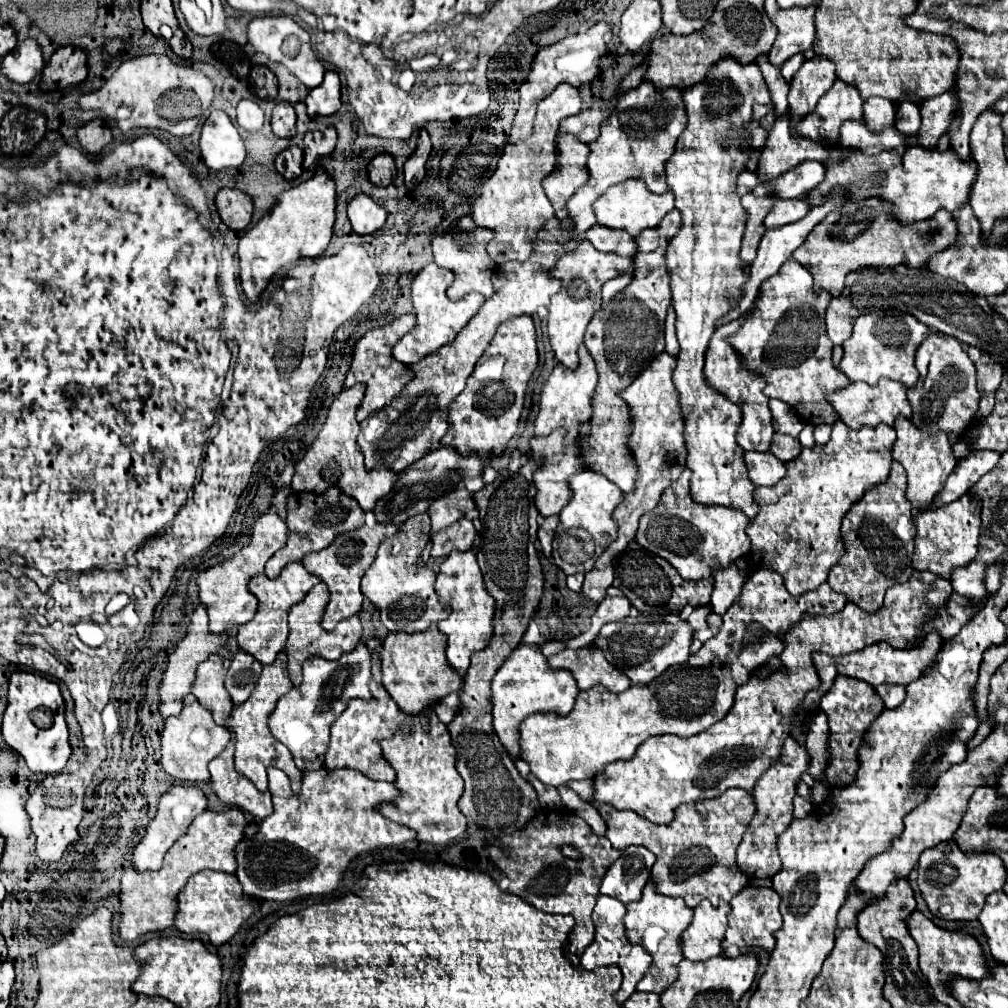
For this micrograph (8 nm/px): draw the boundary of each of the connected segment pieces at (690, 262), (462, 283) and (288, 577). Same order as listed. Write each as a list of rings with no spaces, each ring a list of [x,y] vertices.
[[[724,57],[720,59],[720,63],[712,65],[712,71],[708,71],[704,83],[684,89],[682,99],[688,115],[688,125],[676,143],[676,153],[666,163],[666,181],[676,195],[676,209],[682,215],[682,227],[668,245],[666,267],[670,273],[672,305],[676,311],[676,335],[680,343],[680,355],[672,373],[672,381],[676,383],[676,391],[680,395],[680,409],[684,411],[684,441],[688,447],[688,469],[692,471],[690,495],[692,501],[700,505],[722,505],[740,509],[748,519],[754,519],[758,515],[758,505],[752,499],[754,487],[752,483],[748,483],[748,469],[742,461],[744,451],[736,443],[736,431],[740,427],[740,407],[706,385],[702,367],[708,341],[716,331],[716,319],[726,315],[742,299],[742,287],[750,275],[750,267],[738,255],[746,219],[740,197],[736,193],[736,177],[740,171],[744,171],[744,163],[748,161],[748,155],[744,155],[744,151],[740,149],[740,143],[744,139],[744,125],[752,121],[754,103],[770,103],[770,91],[756,63],[742,65],[736,63],[736,59]]]
[[[470,227],[470,231],[456,231],[450,229],[446,235],[436,237],[432,241],[432,249],[434,249],[434,261],[440,267],[446,267],[454,273],[454,281],[448,287],[446,295],[452,301],[462,299],[464,295],[476,291],[484,297],[492,297],[494,295],[494,287],[492,287],[492,275],[498,271],[496,263],[488,257],[486,253],[486,245],[488,241],[494,237],[494,233],[490,229],[478,229],[478,227]]]
[[[288,563],[276,579],[268,579],[266,575],[252,577],[248,583],[248,591],[252,591],[252,595],[256,595],[258,611],[252,621],[248,621],[236,629],[238,647],[242,651],[246,651],[248,655],[254,655],[254,659],[260,661],[262,665],[270,665],[276,659],[276,655],[284,649],[284,643],[288,637],[288,611],[290,611],[290,607],[296,605],[300,599],[304,599],[304,595],[316,583],[320,583],[320,579],[310,575],[302,563]]]

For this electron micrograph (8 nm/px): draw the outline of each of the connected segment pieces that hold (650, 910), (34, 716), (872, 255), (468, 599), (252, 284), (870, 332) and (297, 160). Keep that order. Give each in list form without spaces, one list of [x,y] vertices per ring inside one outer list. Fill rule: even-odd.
[[[650,881],[644,891],[642,891],[642,899],[628,903],[626,905],[626,917],[624,917],[624,925],[626,925],[626,935],[632,943],[638,943],[642,947],[646,947],[646,951],[652,955],[652,967],[648,969],[648,975],[644,975],[644,979],[636,985],[638,991],[652,991],[652,993],[662,993],[670,983],[676,981],[678,975],[678,963],[682,961],[682,951],[680,951],[680,933],[690,925],[692,921],[692,909],[686,907],[686,903],[682,899],[674,899],[674,897],[662,897],[658,893],[654,893],[654,883]]]
[[[18,671],[10,677],[8,707],[2,721],[4,741],[18,751],[34,773],[60,773],[70,757],[68,727],[64,721],[64,701],[56,683],[36,673]]]
[[[880,199],[848,201],[840,211],[832,211],[832,215],[826,215],[826,219],[814,227],[800,249],[794,251],[794,259],[812,273],[816,291],[840,293],[846,275],[860,267],[894,267],[900,263],[924,267],[930,255],[944,251],[956,241],[958,229],[948,211],[938,211],[932,219],[914,225],[900,225],[890,217],[890,211],[892,205]],[[880,215],[884,219],[882,225]]]
[[[454,551],[448,555],[442,565],[440,573],[436,577],[436,593],[440,595],[440,601],[452,601],[452,609],[444,621],[438,623],[438,629],[448,637],[446,643],[446,659],[452,669],[458,671],[458,675],[464,675],[470,663],[470,655],[474,651],[480,651],[486,647],[486,643],[492,637],[492,617],[494,617],[494,599],[484,589],[484,579],[480,573],[480,567],[476,563],[474,551]]]
[[[318,165],[314,177],[286,189],[278,195],[276,205],[244,233],[238,245],[240,285],[250,301],[256,301],[270,283],[272,275],[286,263],[302,257],[318,257],[326,251],[332,239],[332,225],[336,219],[336,187],[332,177]]]
[[[880,311],[866,313],[854,321],[854,331],[848,341],[844,341],[844,357],[838,365],[850,381],[864,381],[868,385],[876,385],[878,379],[888,377],[904,383],[906,387],[914,387],[918,381],[918,371],[914,367],[914,353],[920,347],[920,341],[926,339],[930,327],[920,323],[910,313],[900,311]]]
[[[292,145],[292,147],[278,153],[276,169],[284,179],[292,181],[292,179],[300,177],[300,173],[302,173],[302,159],[304,159],[302,149],[298,145]]]

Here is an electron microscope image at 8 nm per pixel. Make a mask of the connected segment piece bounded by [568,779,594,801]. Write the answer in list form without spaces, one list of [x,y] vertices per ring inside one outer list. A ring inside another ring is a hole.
[[[588,779],[588,781],[572,781],[572,783],[568,783],[584,801],[588,799],[588,797],[592,797],[592,793],[594,793],[594,783]]]

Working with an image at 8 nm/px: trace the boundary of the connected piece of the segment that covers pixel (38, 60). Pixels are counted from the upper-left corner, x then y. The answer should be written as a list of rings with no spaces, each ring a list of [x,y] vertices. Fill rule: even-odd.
[[[34,39],[22,41],[12,49],[2,63],[2,73],[16,83],[30,83],[44,69],[42,49]]]

